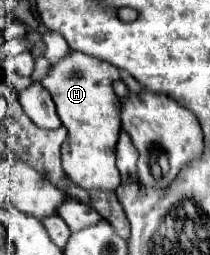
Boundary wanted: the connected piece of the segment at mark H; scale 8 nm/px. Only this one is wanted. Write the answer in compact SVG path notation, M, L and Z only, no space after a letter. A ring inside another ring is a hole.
M70 50L68 58L64 58L64 62L56 64L50 74L42 80L42 84L50 90L56 108L58 108L58 116L62 120L62 124L68 130L68 138L62 144L62 168L68 174L68 178L78 184L84 190L116 190L120 186L120 172L116 168L116 144L118 144L118 136L120 136L120 104L118 98L112 90L112 82L118 80L118 68L96 60L92 56L86 56L82 52Z

